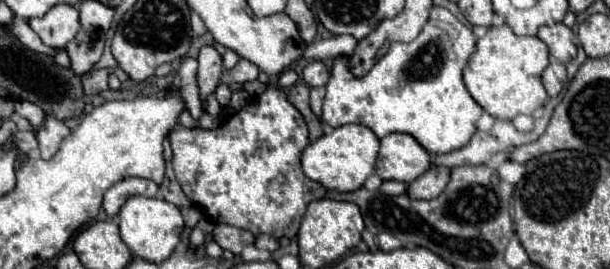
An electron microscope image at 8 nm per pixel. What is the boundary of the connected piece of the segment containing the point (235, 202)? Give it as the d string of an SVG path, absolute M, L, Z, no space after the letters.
M269 85L259 97L251 97L217 129L187 129L175 125L169 133L169 141L173 149L173 171L179 185L191 203L197 203L207 215L211 215L213 223L227 223L253 235L267 233L275 239L293 239L299 231L305 207L327 193L321 183L309 179L301 169L301 153L309 145L307 123L289 103L287 95L273 85Z

